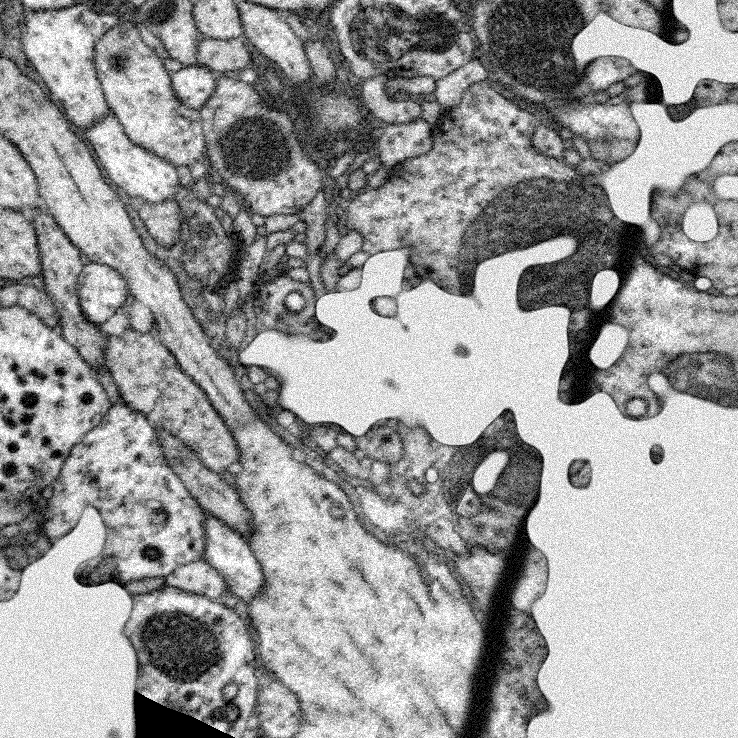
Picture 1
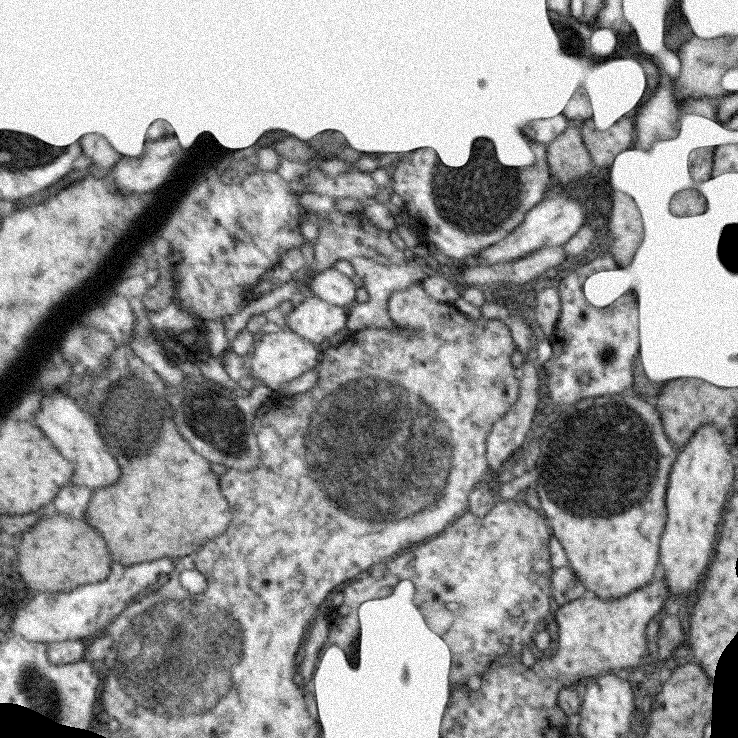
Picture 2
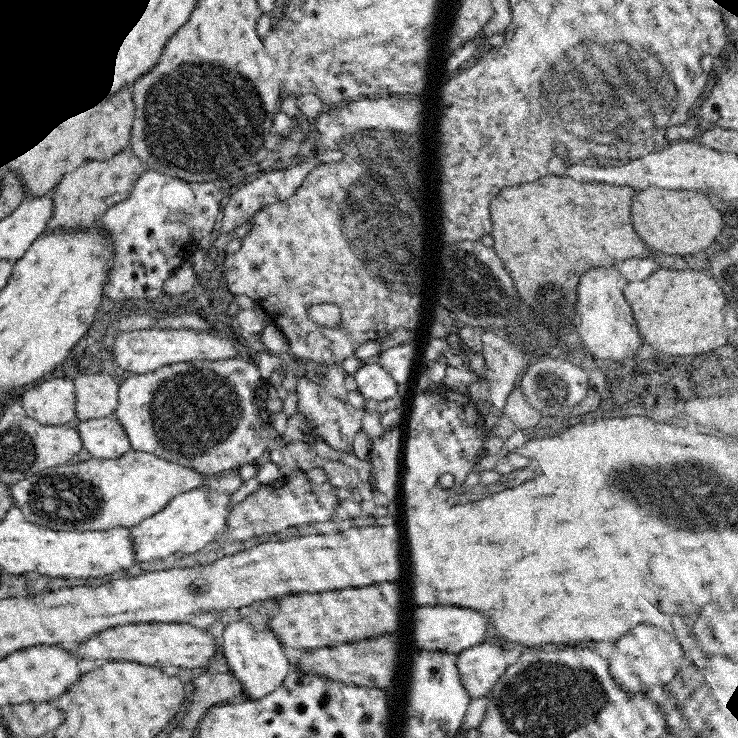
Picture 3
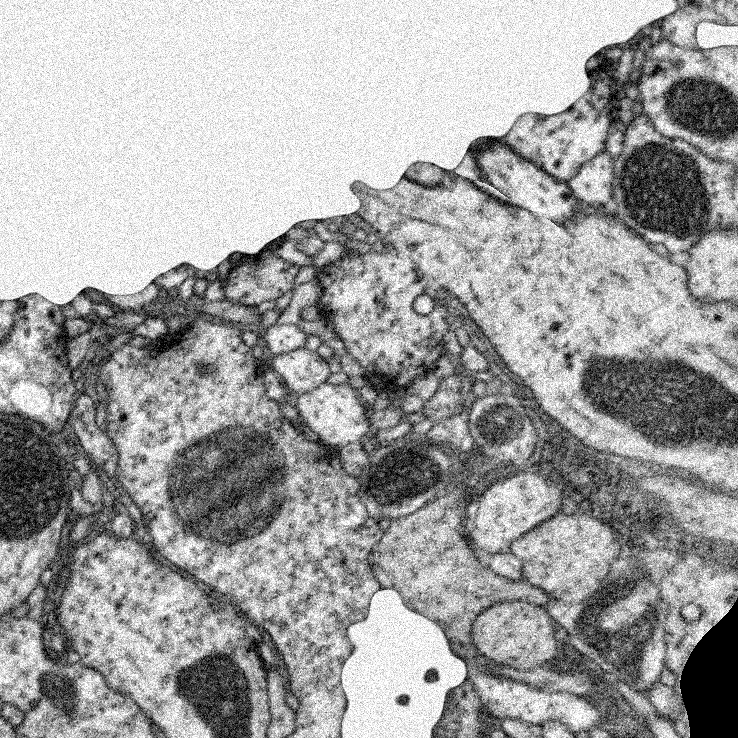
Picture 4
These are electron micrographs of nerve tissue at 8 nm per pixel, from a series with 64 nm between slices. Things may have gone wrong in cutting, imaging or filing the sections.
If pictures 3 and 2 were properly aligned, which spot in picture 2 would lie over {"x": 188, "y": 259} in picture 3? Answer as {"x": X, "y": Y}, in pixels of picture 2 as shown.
{"x": 551, "y": 331}

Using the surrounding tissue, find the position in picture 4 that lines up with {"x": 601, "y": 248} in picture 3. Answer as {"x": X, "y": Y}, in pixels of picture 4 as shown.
{"x": 473, "y": 570}

